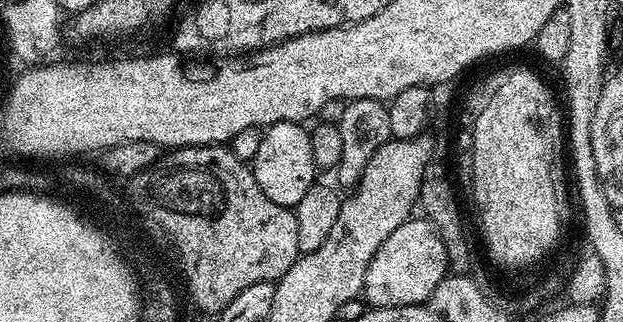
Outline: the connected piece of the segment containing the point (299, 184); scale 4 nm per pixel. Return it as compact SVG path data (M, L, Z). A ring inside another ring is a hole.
M278 122L277 124L270 124L264 129L262 143L259 145L256 156L250 161L254 178L258 182L258 186L262 186L262 194L266 194L266 198L270 198L270 202L283 208L295 209L296 204L302 202L302 198L310 190L310 186L317 183L318 169L314 162L314 150L310 150L308 133L309 129L303 123Z

